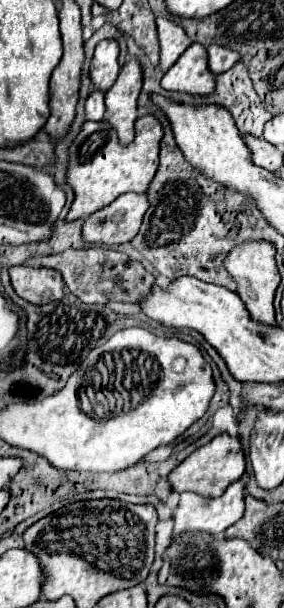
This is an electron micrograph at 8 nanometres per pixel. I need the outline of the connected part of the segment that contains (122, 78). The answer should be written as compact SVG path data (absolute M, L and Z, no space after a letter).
M137 59L125 63L119 71L115 85L105 95L107 121L117 129L121 143L131 143L135 135L137 119L137 99L143 85L143 67Z

